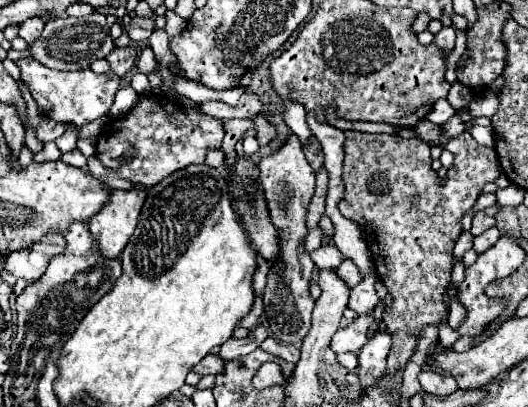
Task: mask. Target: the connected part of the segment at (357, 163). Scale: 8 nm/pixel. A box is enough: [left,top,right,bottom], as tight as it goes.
[339,118,501,375]

